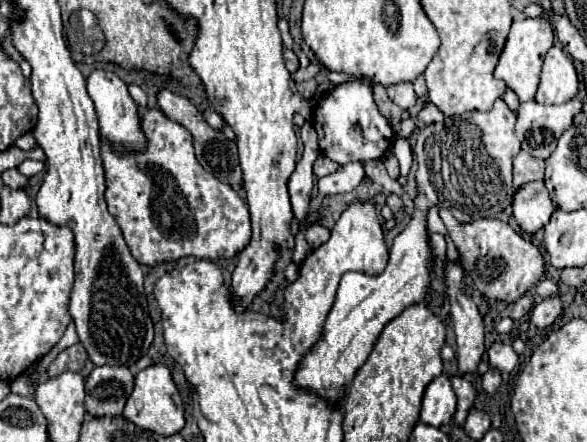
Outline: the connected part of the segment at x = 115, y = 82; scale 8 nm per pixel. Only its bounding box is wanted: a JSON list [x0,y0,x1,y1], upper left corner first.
[86,70,146,152]

